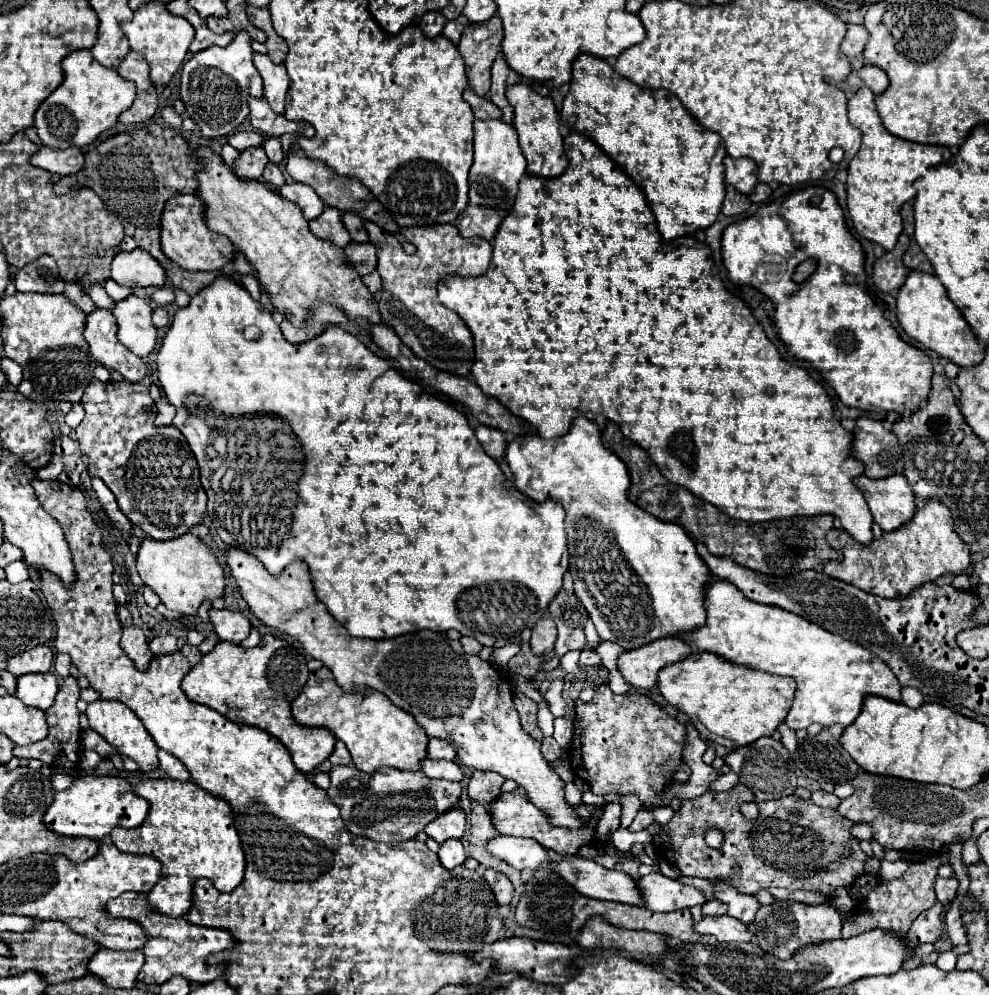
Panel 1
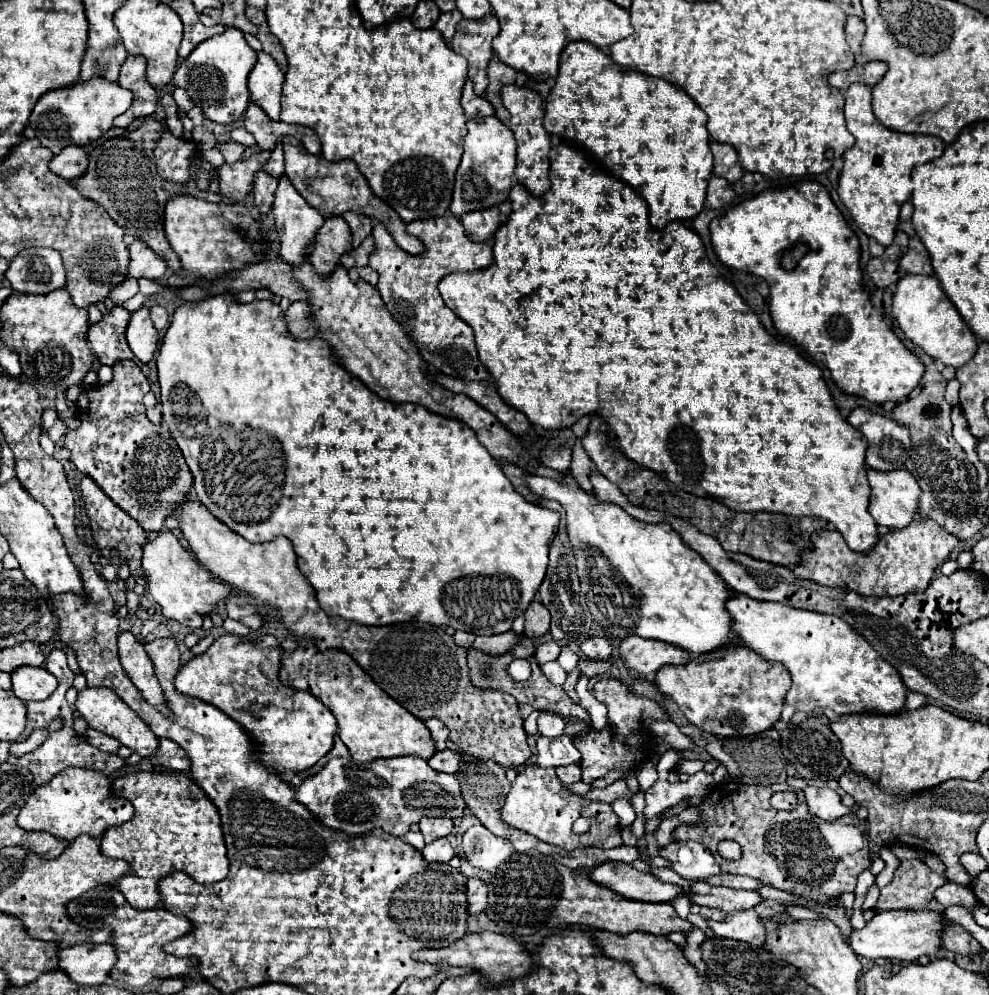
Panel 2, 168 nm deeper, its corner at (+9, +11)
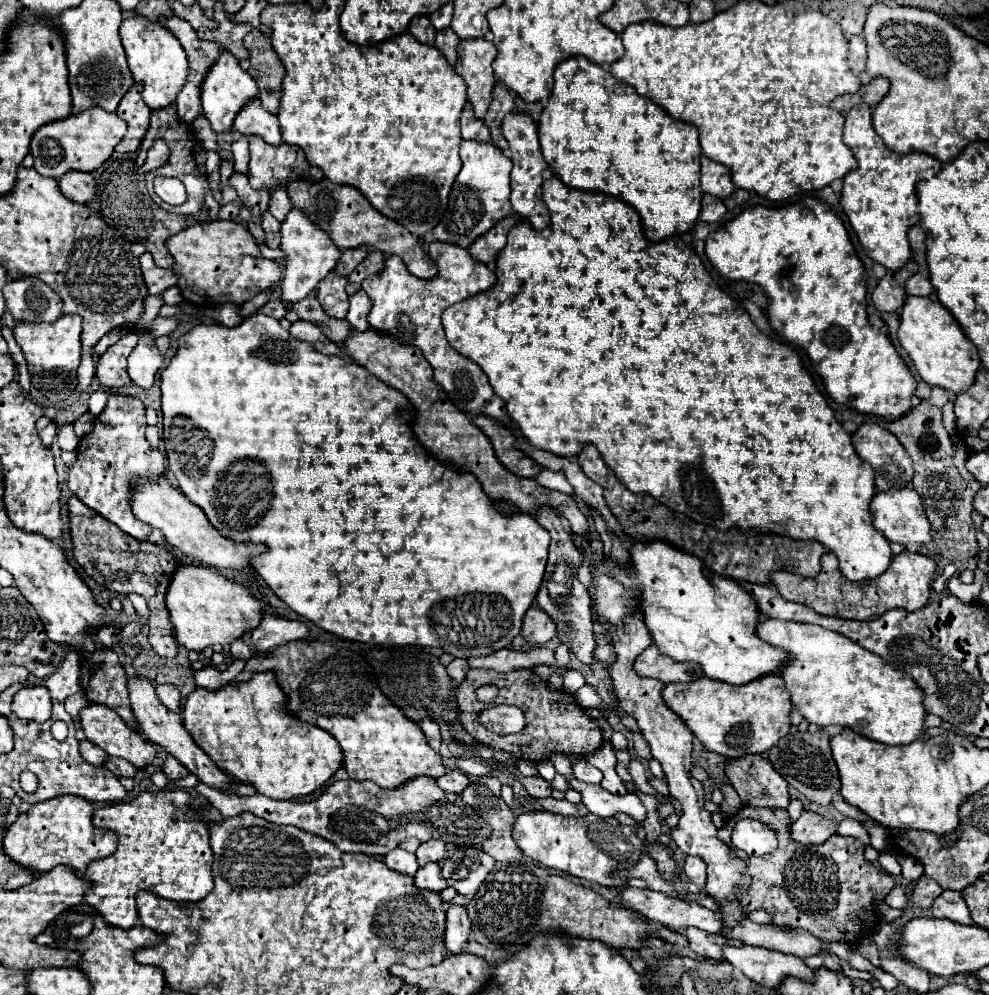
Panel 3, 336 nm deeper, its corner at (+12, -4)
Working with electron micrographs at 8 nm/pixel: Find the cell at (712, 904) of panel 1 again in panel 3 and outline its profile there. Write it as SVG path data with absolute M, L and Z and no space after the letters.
M687 928L685 930L685 936L689 940L689 948L693 952L697 952L699 956L703 958L711 958L711 960L723 960L723 954L721 954L721 946L723 944L743 944L739 940L729 940L721 934L709 934L709 932L701 932L699 928Z

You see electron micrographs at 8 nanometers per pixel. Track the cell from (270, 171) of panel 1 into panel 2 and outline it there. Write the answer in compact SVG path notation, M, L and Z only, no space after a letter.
M264 171L256 173L256 181L254 181L254 203L258 205L258 209L268 215L272 211L272 201L274 201L274 191L278 187L278 179L270 177Z

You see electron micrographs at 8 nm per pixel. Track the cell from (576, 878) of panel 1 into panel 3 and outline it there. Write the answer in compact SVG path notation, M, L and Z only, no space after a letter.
M621 888L619 890L621 904L647 916L649 920L655 920L675 932L695 926L699 930L719 934L721 932L721 920L717 918L715 912L699 906L699 904L689 904L671 896L665 896L661 892L649 890L649 888Z

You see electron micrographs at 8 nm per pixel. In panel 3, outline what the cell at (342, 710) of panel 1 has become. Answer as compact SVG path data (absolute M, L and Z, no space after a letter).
M305 640L289 642L289 644L275 648L273 652L265 654L267 658L265 656L251 658L245 664L243 672L235 678L235 682L249 680L249 676L253 672L273 670L277 676L277 684L289 698L289 710L293 714L297 714L303 722L325 728L327 732L331 732L337 738L337 742L343 750L343 756L345 756L343 766L345 766L349 778L353 778L353 780L373 780L381 788L397 788L399 784L403 784L405 780L411 780L415 776L431 776L431 778L441 776L441 772L445 770L445 766L441 762L441 754L435 752L427 744L421 728L415 726L411 720L407 720L399 712L399 708L395 708L381 694L381 690L375 686L375 682L369 676L369 670L365 666L367 660L363 656L359 656L361 652L351 652L351 650L361 650L361 648L363 646L357 642L345 642L345 646L331 646L331 644L323 644L323 642L305 642Z

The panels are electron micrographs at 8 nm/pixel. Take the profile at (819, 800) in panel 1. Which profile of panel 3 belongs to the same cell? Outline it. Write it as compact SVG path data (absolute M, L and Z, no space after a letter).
M803 810L799 820L791 826L791 834L801 844L821 844L837 832L837 822L821 816L815 810Z

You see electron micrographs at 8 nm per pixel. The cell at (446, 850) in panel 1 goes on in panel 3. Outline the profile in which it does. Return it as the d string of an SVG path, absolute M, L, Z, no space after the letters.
M433 862L433 864L419 868L417 874L415 874L415 886L441 892L447 886L447 880L441 874L441 866L437 862Z

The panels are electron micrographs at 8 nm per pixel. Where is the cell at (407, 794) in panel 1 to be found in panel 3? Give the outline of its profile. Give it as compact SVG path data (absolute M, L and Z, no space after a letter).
M417 776L401 784L399 788L387 790L379 788L369 780L337 780L333 782L317 800L297 802L297 800L271 800L263 794L255 796L239 796L227 794L221 790L213 790L203 784L203 788L195 788L203 794L223 816L233 816L243 810L249 810L269 822L275 824L291 824L309 834L321 836L333 842L341 852L365 852L373 856L385 856L395 850L403 840L417 838L427 842L431 838L439 838L445 844L453 842L457 846L479 846L491 834L491 828L479 814L473 812L471 806L463 804L459 794L443 792L433 778Z

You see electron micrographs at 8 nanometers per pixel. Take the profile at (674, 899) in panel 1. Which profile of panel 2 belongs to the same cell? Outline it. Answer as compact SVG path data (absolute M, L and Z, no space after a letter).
M702 881L692 885L692 901L704 907L720 909L724 915L754 909L758 903L762 903L756 891L734 891L726 887L712 887Z

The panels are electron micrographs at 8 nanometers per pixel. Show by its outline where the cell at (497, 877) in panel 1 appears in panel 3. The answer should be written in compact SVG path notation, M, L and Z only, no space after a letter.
M451 904L447 910L447 952L459 954L465 950L465 944L471 936L471 918L465 906Z

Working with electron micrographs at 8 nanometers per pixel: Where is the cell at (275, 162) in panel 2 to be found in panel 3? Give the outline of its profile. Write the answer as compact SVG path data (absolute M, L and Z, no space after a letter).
M277 184L277 188L271 190L271 200L269 200L269 212L275 214L277 220L283 220L283 216L287 214L287 208L291 208L291 200L285 192L283 184Z

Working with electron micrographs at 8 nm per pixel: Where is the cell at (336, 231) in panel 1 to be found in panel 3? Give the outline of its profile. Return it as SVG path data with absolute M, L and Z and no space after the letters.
M329 272L317 286L317 300L321 302L323 310L333 318L345 318L349 310L347 302L347 276L339 276L337 272Z

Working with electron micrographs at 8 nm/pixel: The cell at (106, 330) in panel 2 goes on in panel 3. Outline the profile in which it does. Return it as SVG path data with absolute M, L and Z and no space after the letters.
M127 332L117 344L109 346L105 354L99 356L95 376L103 388L113 390L113 388L119 388L131 382L127 374L127 356L135 348L135 344L137 344L137 334Z

